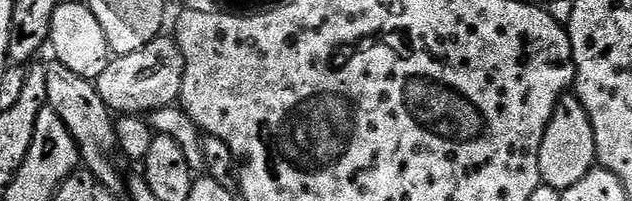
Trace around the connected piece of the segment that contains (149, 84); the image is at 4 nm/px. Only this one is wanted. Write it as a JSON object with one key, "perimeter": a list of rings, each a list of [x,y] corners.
{"perimeter":[[[160,36],[154,38],[145,48],[138,52],[129,52],[112,57],[109,68],[94,79],[101,100],[116,115],[137,114],[146,116],[152,110],[174,106],[179,102],[181,80],[185,76],[185,58],[174,37]]]}

